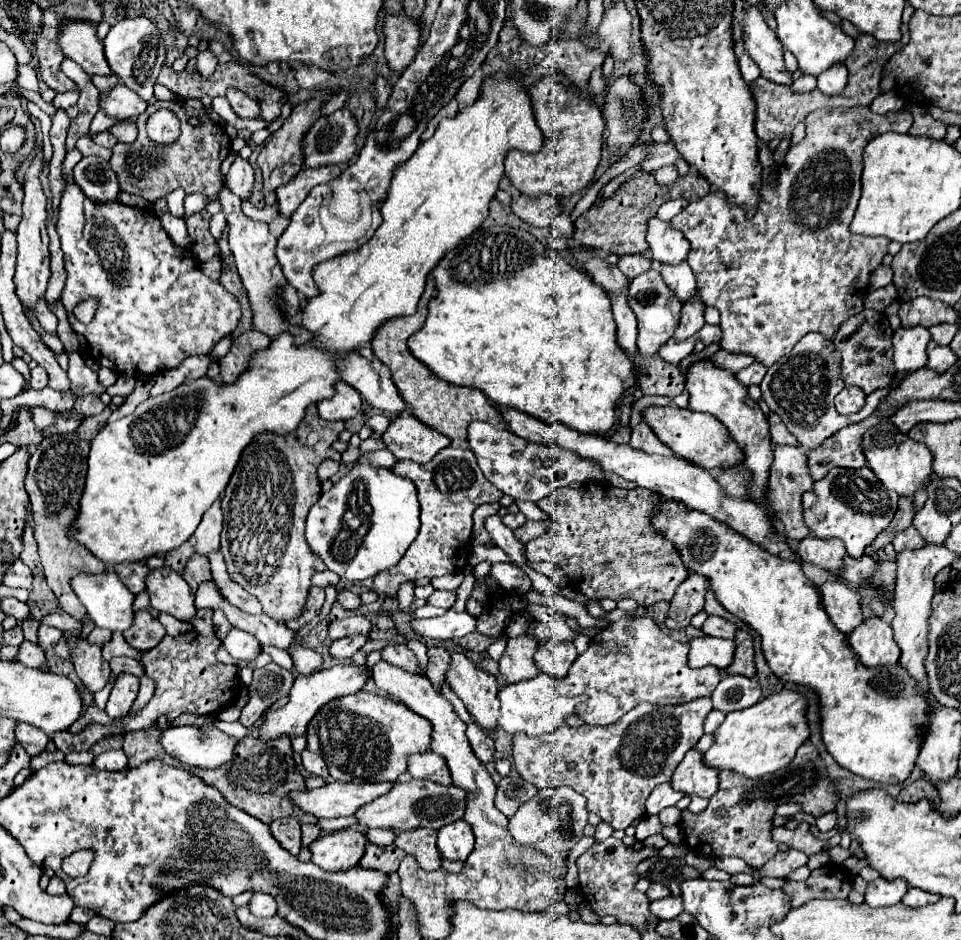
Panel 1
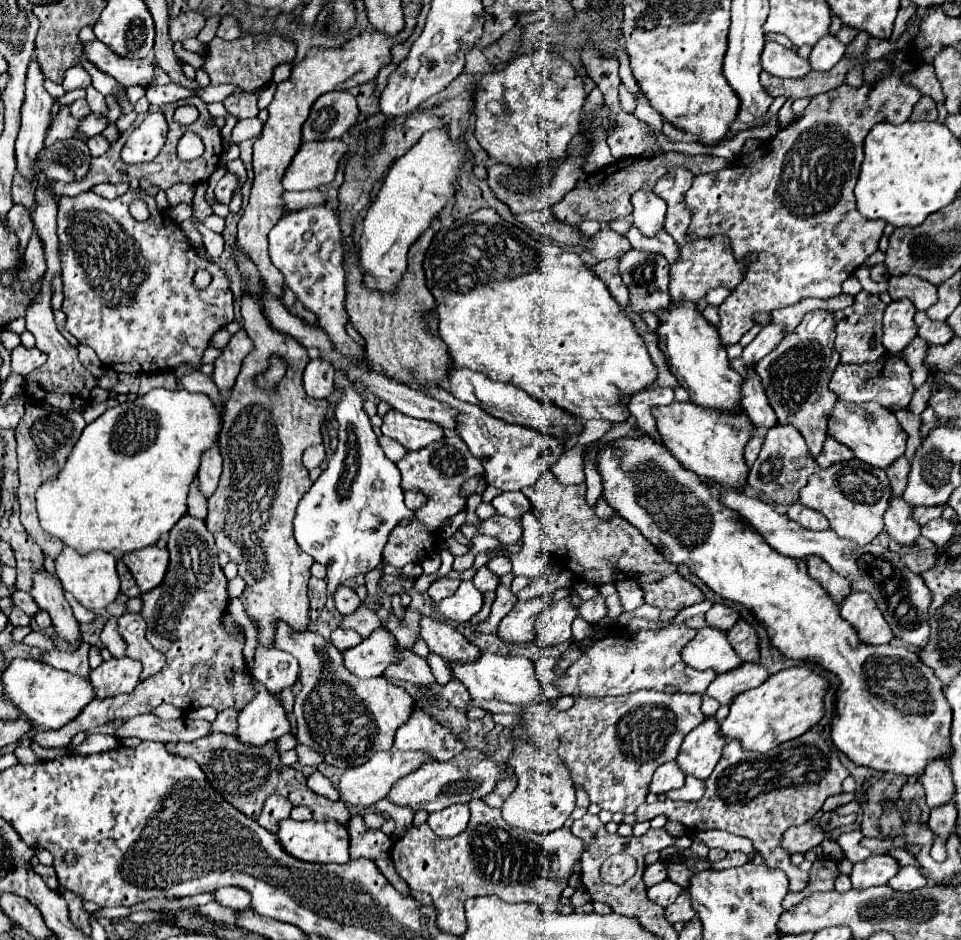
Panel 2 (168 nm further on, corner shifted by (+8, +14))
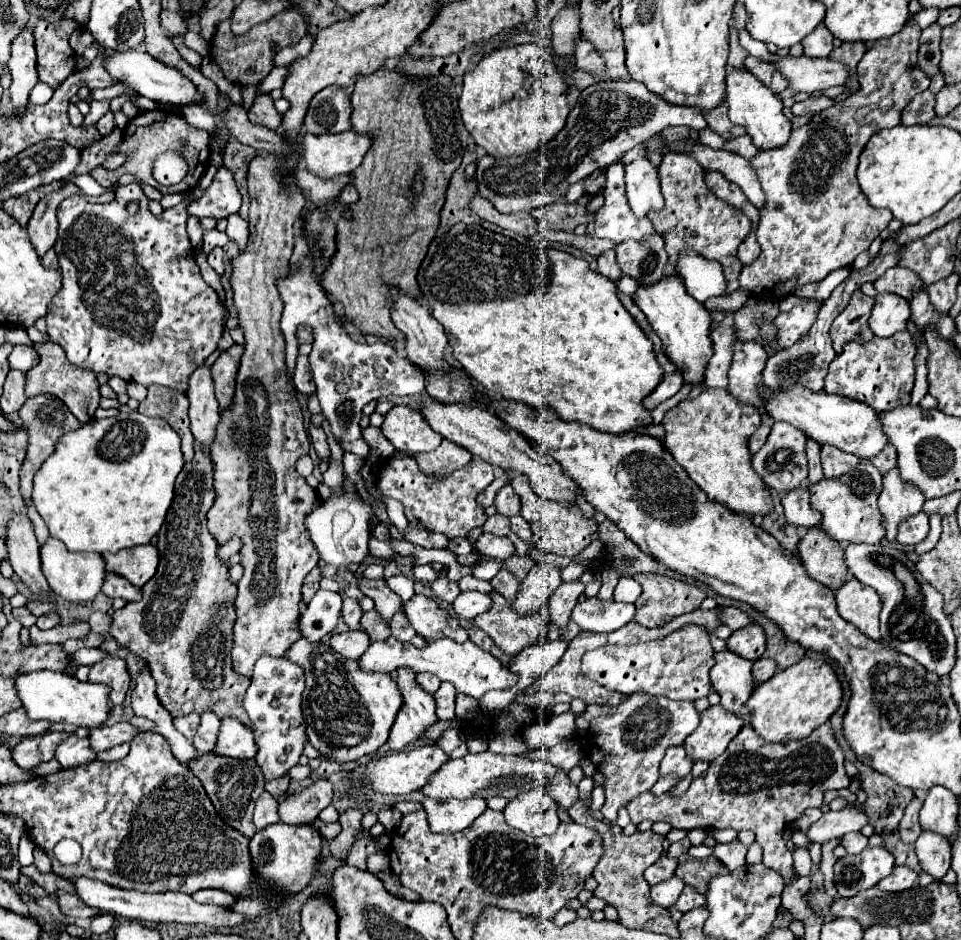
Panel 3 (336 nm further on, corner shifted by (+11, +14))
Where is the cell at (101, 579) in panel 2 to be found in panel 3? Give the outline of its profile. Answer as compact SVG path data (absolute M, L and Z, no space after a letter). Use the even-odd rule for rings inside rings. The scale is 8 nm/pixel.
M48 538L40 546L40 560L42 560L42 572L46 576L48 586L60 594L64 600L72 602L90 602L98 592L104 582L106 570L104 570L104 560L100 554L88 554L88 552L70 552L60 540Z

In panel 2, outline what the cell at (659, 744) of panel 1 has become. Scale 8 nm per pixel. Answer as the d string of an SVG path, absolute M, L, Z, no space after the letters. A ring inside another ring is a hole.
M637 690L625 696L609 696L603 700L585 698L575 700L573 708L559 712L549 702L541 702L535 706L527 706L521 712L521 720L511 728L511 744L527 742L533 744L539 752L557 754L563 764L569 768L571 778L579 784L591 798L593 804L599 804L601 810L607 812L623 812L633 814L639 804L645 802L647 786L653 772L669 760L677 758L679 746L693 728L697 728L705 720L701 712L701 696L699 694L667 694L657 690Z

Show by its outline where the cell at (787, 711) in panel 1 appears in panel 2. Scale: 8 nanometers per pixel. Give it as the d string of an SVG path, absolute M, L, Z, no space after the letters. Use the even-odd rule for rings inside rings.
M807 666L787 668L769 676L759 688L751 688L739 694L731 706L727 718L719 726L719 734L729 740L739 740L743 750L769 752L771 748L805 734L823 718L823 694L827 680L815 674Z

